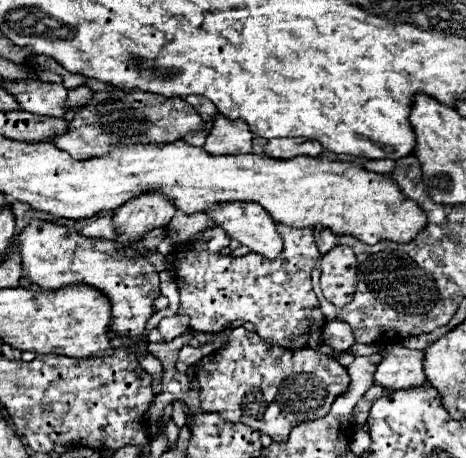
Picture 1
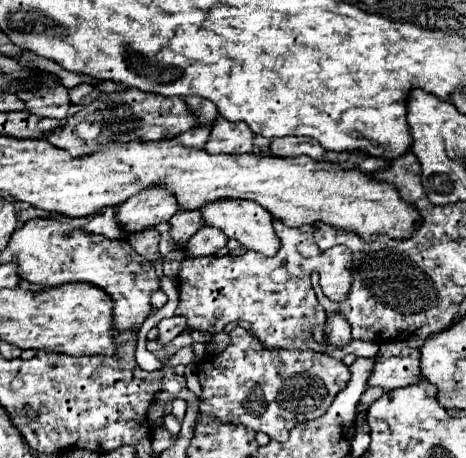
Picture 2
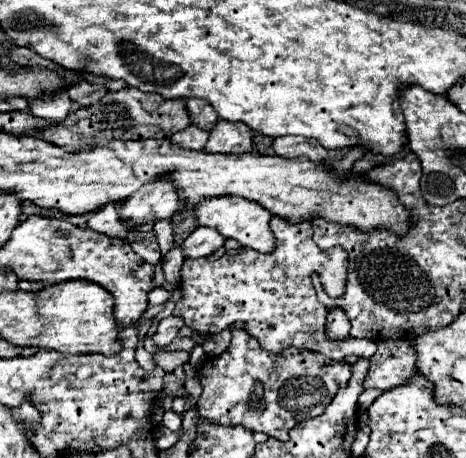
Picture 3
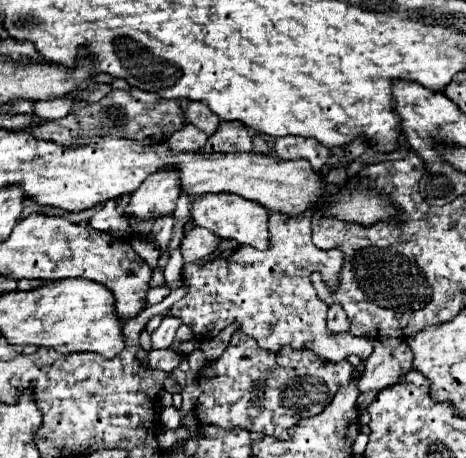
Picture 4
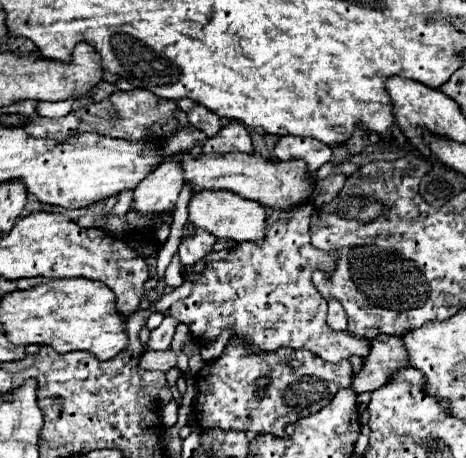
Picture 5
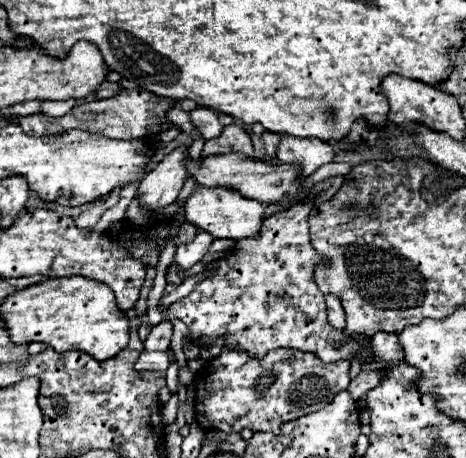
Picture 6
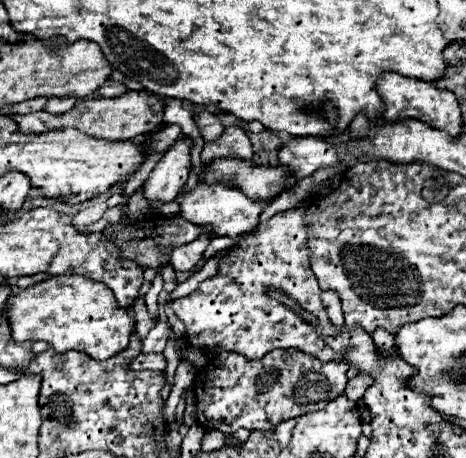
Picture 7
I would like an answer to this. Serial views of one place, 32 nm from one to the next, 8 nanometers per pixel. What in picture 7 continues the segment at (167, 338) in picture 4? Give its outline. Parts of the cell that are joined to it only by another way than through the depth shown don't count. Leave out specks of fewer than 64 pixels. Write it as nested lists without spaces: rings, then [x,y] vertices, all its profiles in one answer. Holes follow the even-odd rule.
[[[158,320],[156,326],[148,332],[148,336],[142,340],[142,354],[160,354],[166,346],[166,338],[170,332],[170,324],[164,320]]]

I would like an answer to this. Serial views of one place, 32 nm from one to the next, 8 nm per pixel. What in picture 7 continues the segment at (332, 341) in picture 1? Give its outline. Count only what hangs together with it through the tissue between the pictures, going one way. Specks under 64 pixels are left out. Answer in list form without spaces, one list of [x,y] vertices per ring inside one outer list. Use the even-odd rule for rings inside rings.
[[[326,290],[326,292],[322,292],[320,298],[322,298],[322,304],[324,304],[324,310],[330,316],[330,322],[334,326],[344,324],[344,314],[342,314],[342,308],[340,308],[340,298],[336,296],[336,292],[334,290]]]

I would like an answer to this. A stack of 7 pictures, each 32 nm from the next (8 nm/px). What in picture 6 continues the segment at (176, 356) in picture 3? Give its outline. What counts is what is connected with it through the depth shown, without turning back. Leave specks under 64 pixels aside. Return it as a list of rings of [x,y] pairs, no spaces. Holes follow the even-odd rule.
[[[142,352],[136,360],[136,370],[166,370],[170,358],[166,352]]]

